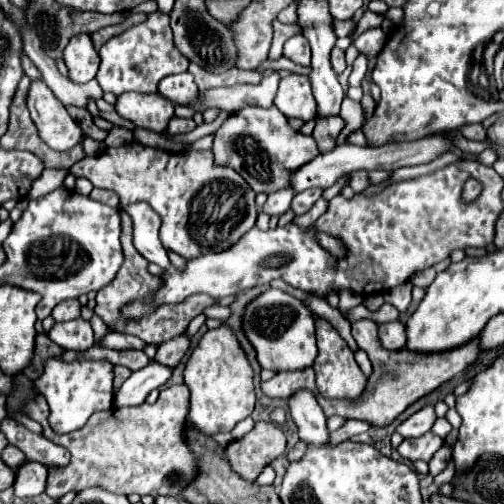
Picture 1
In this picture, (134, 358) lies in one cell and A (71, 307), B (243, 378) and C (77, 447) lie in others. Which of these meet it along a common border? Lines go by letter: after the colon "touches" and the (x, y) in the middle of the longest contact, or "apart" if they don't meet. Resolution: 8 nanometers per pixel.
A: apart
B: apart
C: apart

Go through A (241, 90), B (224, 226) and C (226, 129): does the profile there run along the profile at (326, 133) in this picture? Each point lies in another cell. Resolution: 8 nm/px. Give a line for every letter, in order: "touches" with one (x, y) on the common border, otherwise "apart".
A: apart
B: apart
C: touches (316, 143)

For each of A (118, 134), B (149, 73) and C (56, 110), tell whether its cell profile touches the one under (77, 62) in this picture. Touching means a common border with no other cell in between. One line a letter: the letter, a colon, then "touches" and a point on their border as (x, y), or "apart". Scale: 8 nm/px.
A: apart
B: touches (99, 64)
C: apart

